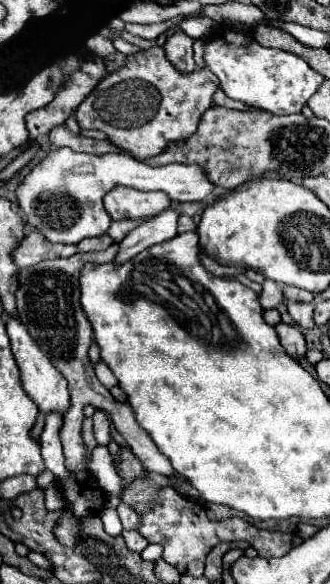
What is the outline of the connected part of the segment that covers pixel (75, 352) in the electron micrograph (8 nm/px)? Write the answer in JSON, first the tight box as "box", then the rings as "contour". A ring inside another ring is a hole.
{"box":[16,244,174,478],"contour":[[[112,244],[112,248],[104,252],[88,252],[88,254],[74,254],[70,258],[56,258],[56,260],[44,260],[36,264],[36,268],[26,268],[20,272],[20,288],[16,292],[18,312],[20,320],[26,324],[30,336],[38,344],[38,348],[48,356],[48,360],[58,368],[58,372],[68,380],[68,390],[72,396],[72,406],[64,414],[64,430],[60,432],[60,440],[64,446],[66,456],[66,468],[70,472],[86,472],[84,458],[86,447],[81,438],[82,422],[84,414],[82,408],[86,404],[92,404],[96,408],[102,408],[110,414],[116,430],[124,436],[126,444],[132,448],[136,458],[142,462],[142,466],[148,472],[162,474],[166,478],[174,476],[174,468],[168,464],[166,456],[162,456],[154,444],[154,440],[148,436],[148,432],[138,424],[134,418],[134,412],[128,404],[116,402],[108,388],[100,384],[100,380],[94,374],[94,366],[88,358],[88,348],[92,344],[92,326],[88,324],[86,312],[80,304],[80,272],[86,264],[108,264],[112,256],[116,254],[118,244]]]}

